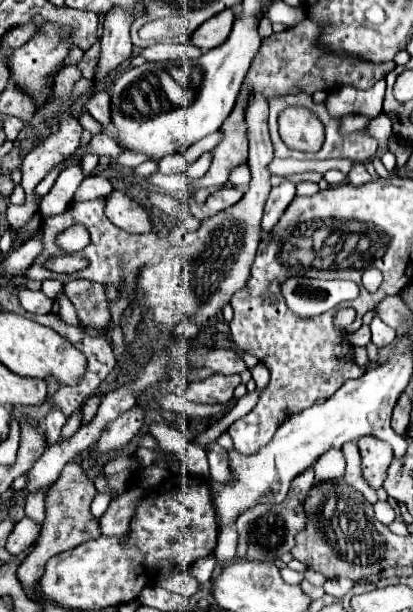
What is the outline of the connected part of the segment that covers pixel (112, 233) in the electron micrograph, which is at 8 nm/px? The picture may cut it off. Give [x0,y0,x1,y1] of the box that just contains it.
[25,200,167,296]

